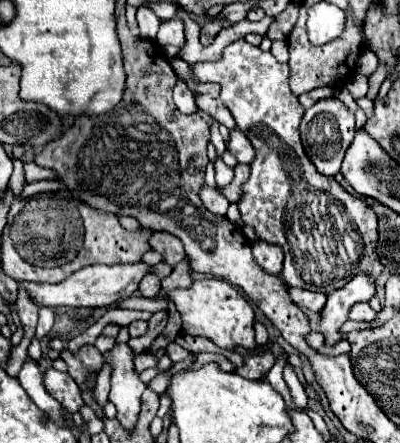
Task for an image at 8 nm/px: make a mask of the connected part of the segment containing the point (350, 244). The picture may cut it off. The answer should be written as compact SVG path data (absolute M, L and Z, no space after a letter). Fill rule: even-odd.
M239 39L239 41L233 41L233 43L223 51L223 61L217 61L217 63L195 63L195 65L191 65L191 71L193 78L198 82L205 83L205 81L217 81L217 83L221 85L223 105L231 111L231 115L235 117L237 127L239 127L243 133L247 133L247 139L251 141L251 145L253 145L253 149L255 149L255 159L253 159L251 165L249 165L249 167L251 167L251 175L249 175L249 179L241 185L241 191L243 191L243 193L241 193L241 199L237 201L237 205L239 205L239 211L241 211L241 215L243 215L243 223L245 223L245 225L251 225L251 227L255 229L259 241L265 241L265 243L269 243L269 245L277 245L277 247L283 249L285 261L283 261L281 279L283 279L287 285L291 285L291 287L301 287L301 289L309 289L309 291L321 291L321 293L325 293L325 295L331 293L331 291L335 291L335 289L341 289L343 285L347 285L357 273L367 273L367 277L369 277L371 281L377 281L379 275L383 273L383 265L381 265L381 261L379 261L379 257L377 257L377 239L379 239L379 233L377 233L377 217L375 217L375 211L373 211L363 199L353 197L351 193L347 193L333 177L321 175L321 173L315 169L315 165L311 165L311 159L307 157L307 153L305 153L305 149L303 149L303 145L301 145L301 137L299 137L299 123L301 123L301 119L303 119L305 109L303 109L303 105L299 103L299 99L291 93L291 89L289 89L289 65L287 65L287 63L279 63L271 53L265 53L265 51L261 51L259 47L247 43L245 39ZM327 223L329 223L329 229L333 227L333 229L337 231L337 239L341 237L341 253L339 253L339 247L333 247L333 245L331 245L331 255L327 255L325 263L321 263L321 255L315 253L315 251L319 249L319 247L315 245L315 233L317 233L317 231L325 231L325 229L327 229Z

